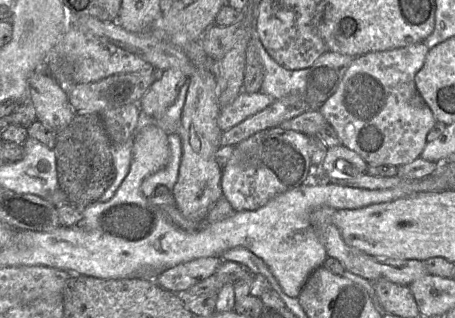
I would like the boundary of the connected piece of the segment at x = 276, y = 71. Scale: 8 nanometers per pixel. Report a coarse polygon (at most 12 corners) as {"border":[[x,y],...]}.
{"border":[[251,38],[264,69],[260,92],[275,100],[305,97],[309,68],[280,66],[262,45]]}

